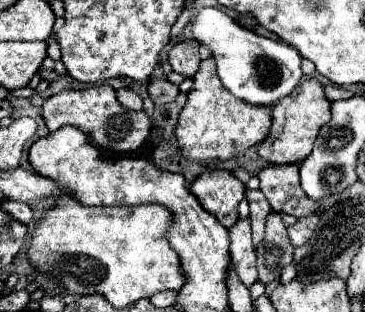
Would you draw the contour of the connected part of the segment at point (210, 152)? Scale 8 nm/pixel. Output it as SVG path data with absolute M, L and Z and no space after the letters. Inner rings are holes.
M213 58L201 62L199 72L193 76L193 88L189 90L187 104L183 106L175 136L179 142L181 156L191 162L209 164L215 160L235 160L245 156L253 146L259 146L271 128L271 110L257 110L257 106L245 106L237 102L215 74Z

